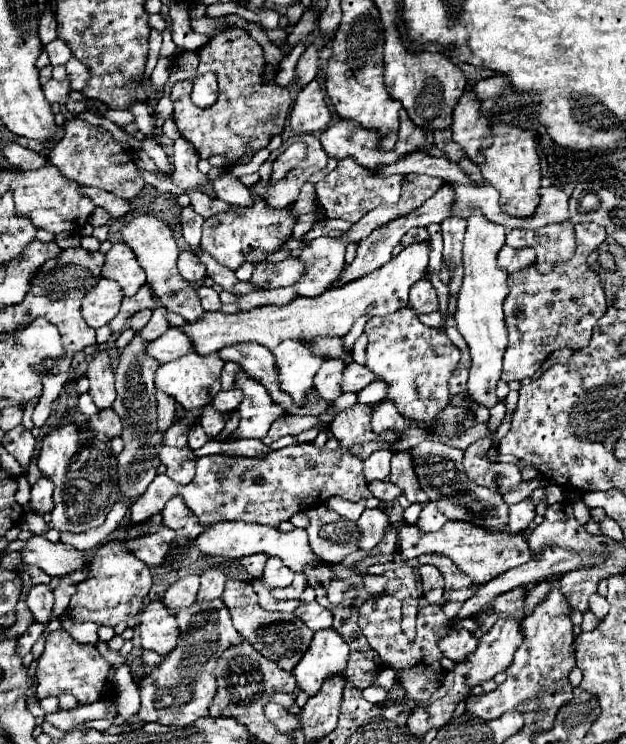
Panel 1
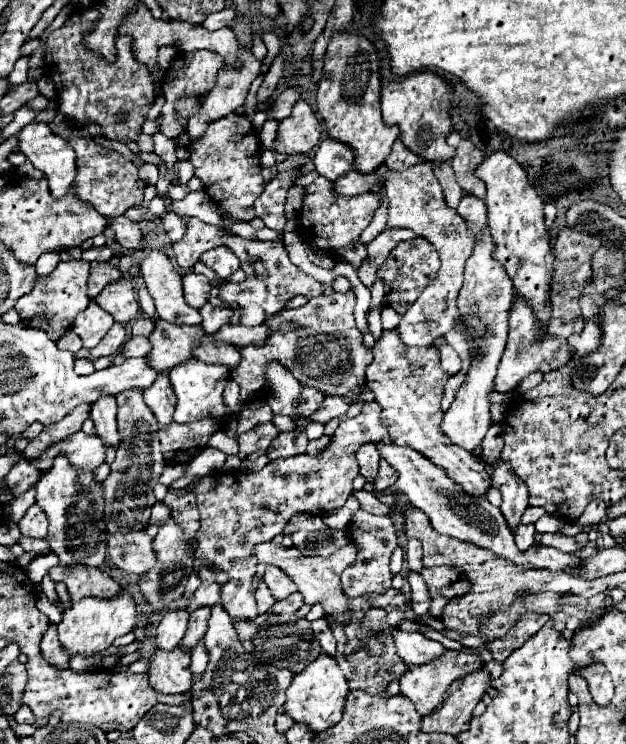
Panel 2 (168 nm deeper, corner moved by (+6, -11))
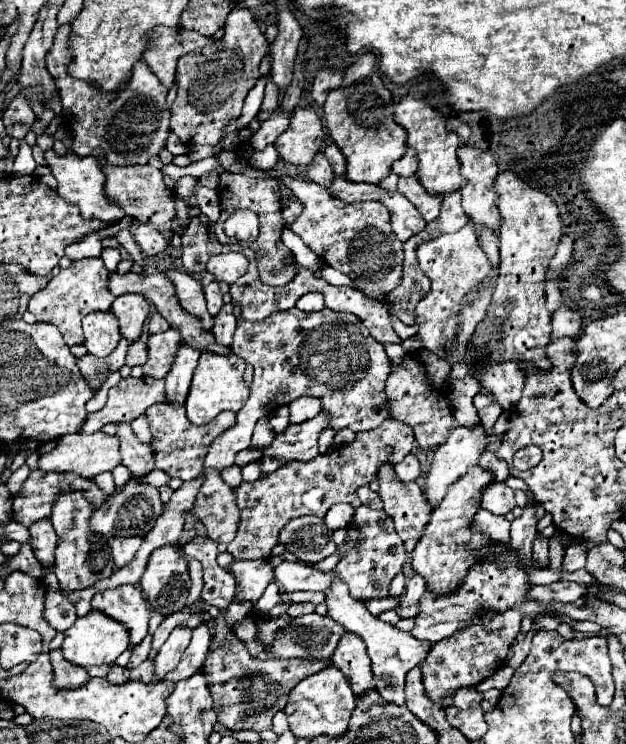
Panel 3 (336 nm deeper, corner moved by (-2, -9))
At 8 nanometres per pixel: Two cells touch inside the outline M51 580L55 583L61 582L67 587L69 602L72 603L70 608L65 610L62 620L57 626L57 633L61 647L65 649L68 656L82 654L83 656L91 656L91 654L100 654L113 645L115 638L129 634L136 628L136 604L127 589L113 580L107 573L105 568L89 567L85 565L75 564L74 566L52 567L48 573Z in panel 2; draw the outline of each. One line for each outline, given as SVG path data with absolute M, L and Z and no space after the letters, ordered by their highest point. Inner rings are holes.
M79 564L66 567L58 565L52 567L48 574L53 582L61 582L67 587L69 602L90 597L111 599L117 597L123 589L105 568Z
M125 588L117 597L111 599L90 597L71 603L70 608L63 612L63 618L57 626L59 642L68 656L98 655L112 646L115 638L125 636L136 628L136 604Z

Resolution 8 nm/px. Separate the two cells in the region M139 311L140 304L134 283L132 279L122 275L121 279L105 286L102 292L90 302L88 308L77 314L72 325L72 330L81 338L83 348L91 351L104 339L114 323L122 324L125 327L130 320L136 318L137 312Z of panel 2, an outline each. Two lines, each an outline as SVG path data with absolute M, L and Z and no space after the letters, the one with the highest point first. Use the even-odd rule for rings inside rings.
M124 275L113 284L105 286L93 301L97 302L102 310L109 312L110 316L113 316L114 323L122 324L124 327L130 320L136 318L137 312L140 311L134 283L132 279L126 278Z
M90 302L88 308L77 314L72 325L72 330L81 338L83 348L91 351L114 324L113 316L99 307L97 302Z

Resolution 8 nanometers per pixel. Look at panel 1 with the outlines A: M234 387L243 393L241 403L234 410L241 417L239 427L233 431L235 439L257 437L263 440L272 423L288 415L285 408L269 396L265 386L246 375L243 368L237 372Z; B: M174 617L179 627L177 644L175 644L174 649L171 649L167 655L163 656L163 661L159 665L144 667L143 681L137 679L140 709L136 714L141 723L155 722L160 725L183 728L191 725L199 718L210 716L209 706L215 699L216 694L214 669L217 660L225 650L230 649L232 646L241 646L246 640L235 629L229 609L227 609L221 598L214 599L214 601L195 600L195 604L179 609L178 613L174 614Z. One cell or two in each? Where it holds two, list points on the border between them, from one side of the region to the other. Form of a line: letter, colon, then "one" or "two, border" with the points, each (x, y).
A: one
B: one

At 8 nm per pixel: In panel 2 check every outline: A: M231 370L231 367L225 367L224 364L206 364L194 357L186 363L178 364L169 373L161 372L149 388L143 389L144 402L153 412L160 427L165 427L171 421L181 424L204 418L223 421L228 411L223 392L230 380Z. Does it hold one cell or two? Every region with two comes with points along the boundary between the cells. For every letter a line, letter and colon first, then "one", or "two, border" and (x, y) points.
A: two, border (168, 373), (169, 382), (176, 398), (171, 417), (173, 420)

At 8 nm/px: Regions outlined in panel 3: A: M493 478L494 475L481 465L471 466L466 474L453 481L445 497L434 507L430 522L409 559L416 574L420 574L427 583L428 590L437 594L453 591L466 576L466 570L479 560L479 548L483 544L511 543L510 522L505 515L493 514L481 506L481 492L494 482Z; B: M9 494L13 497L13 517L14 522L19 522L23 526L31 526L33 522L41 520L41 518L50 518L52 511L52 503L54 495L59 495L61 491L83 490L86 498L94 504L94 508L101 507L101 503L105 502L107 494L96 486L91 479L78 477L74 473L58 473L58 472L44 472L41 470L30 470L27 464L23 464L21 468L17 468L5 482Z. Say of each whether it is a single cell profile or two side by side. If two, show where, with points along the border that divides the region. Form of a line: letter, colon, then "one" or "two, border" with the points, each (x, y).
A: two, border (481, 509), (472, 517), (469, 527), (474, 532), (485, 534), (494, 542)
B: two, border (30, 470), (18, 491), (12, 495)

